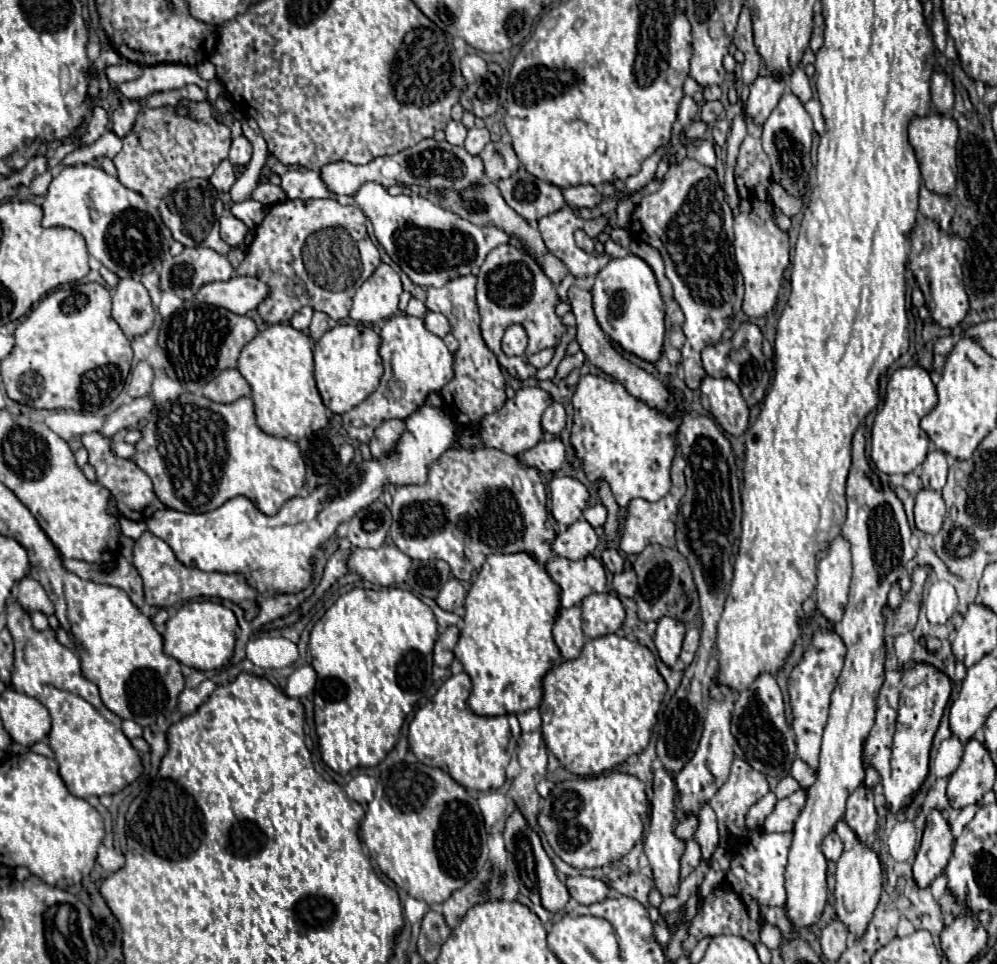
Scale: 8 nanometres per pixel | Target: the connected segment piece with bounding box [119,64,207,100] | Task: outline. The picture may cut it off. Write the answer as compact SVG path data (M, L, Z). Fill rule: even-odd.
M155 64L155 66L145 66L143 74L137 80L123 82L119 86L119 90L127 98L143 100L149 94L183 88L187 84L197 84L201 88L207 88L207 82L199 78L199 74L197 74L197 70L193 66L185 66L185 64Z

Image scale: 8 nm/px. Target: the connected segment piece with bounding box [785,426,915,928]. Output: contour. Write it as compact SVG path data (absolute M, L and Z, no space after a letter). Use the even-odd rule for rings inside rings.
M865 426L853 436L853 464L847 476L847 520L841 534L851 542L853 578L849 602L835 630L847 644L845 666L839 684L831 696L831 710L823 734L821 758L815 784L807 790L807 804L795 824L789 864L785 870L785 916L793 928L809 928L819 922L827 902L827 860L821 854L823 838L843 818L849 794L863 782L863 740L875 724L875 700L885 680L885 644L883 644L883 606L893 582L899 580L905 564L915 556L911 546L911 528L899 498L881 486L865 458Z

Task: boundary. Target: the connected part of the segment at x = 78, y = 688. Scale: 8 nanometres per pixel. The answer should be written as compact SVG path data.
M9 602L7 608L7 628L15 640L15 668L13 668L13 688L27 696L37 698L41 704L47 700L47 688L59 688L59 692L83 692L83 696L99 694L97 686L89 682L81 672L79 658L57 642L55 630L47 628L43 632L35 630L31 616L17 602Z

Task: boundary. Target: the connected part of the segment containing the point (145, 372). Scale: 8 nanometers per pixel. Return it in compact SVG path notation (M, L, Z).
M139 362L139 364L133 368L133 374L131 374L129 396L131 396L131 398L139 398L139 396L149 394L151 384L153 384L153 370L149 368L147 362Z

